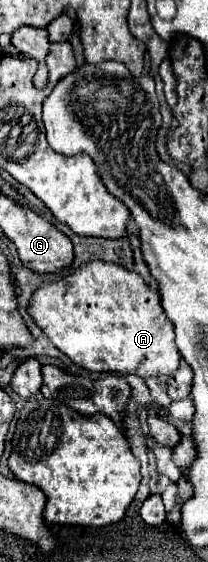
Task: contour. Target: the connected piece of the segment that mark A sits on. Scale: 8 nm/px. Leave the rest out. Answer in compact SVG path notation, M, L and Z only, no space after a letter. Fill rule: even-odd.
M94 260L56 282L46 282L34 292L30 306L34 322L48 334L50 342L80 368L90 372L114 372L122 376L136 374L140 378L170 376L178 370L182 356L174 344L174 324L166 318L158 292L152 290L140 274L118 264Z

